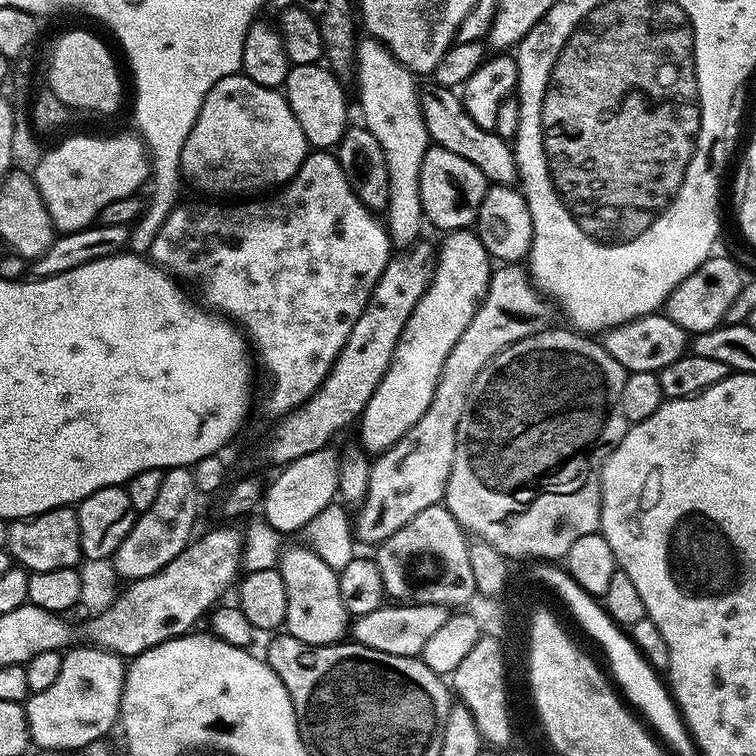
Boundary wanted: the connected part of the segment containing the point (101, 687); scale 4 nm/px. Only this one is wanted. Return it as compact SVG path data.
M69 647L63 653L58 679L47 690L31 693L24 704L32 744L48 752L64 752L67 748L83 750L88 743L105 739L120 719L125 657L116 656L105 648L76 647Z

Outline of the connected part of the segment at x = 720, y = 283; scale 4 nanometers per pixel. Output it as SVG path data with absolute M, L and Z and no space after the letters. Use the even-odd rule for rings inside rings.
M723 255L709 256L706 262L702 262L702 266L698 266L698 270L694 270L694 274L690 274L690 278L682 281L670 294L666 314L689 334L719 328L724 323L726 310L730 310L734 298L738 298L738 294L744 289L745 273L731 255Z

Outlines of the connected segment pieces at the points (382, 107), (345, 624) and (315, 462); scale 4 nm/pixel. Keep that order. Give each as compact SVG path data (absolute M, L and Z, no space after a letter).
M364 38L357 43L354 61L354 77L356 76L356 96L360 99L360 112L364 115L362 124L374 134L382 146L385 155L386 169L389 171L389 202L386 209L386 227L388 237L397 249L403 250L421 239L420 231L426 228L424 211L422 210L422 194L420 193L420 175L422 174L422 158L426 158L426 150L430 146L426 122L422 118L420 105L420 88L416 84L417 77L381 40Z
M285 547L278 557L282 582L286 582L287 635L307 644L339 644L349 631L350 617L342 598L338 598L337 569L326 566L312 548L299 547Z
M334 446L306 454L285 465L281 472L265 487L261 499L262 518L281 535L301 531L326 508L335 503L339 492L338 470L340 469L339 449Z

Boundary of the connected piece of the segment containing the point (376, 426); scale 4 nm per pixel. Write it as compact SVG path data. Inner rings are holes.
M461 230L447 233L443 239L438 244L436 269L430 286L418 300L418 306L414 306L398 338L398 346L394 346L394 358L390 358L390 366L382 382L378 382L378 390L374 390L360 415L358 444L369 454L379 454L394 446L394 442L401 440L406 430L410 430L410 426L426 414L426 406L430 406L430 398L434 398L446 354L454 350L454 342L462 338L462 330L470 326L470 318L474 318L478 306L486 298L494 261L486 246L482 246L480 237L475 231Z

